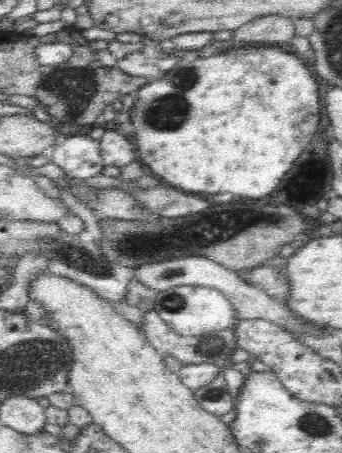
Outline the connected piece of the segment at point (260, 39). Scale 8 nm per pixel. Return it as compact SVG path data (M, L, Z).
M262 16L248 22L234 31L234 42L285 48L296 36L294 19L285 16Z

